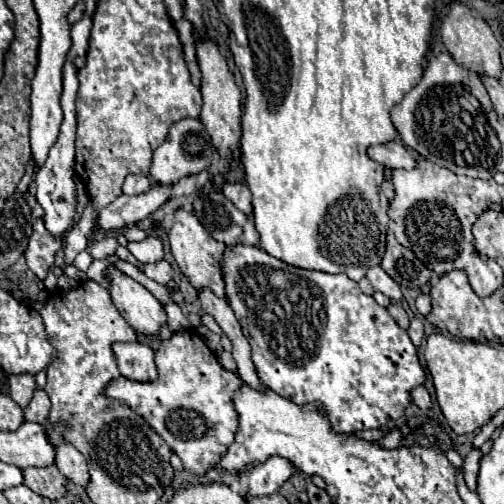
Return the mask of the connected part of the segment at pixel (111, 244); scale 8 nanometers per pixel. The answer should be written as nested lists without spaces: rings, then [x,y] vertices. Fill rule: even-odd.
[[[104,233],[102,237],[92,241],[90,255],[92,255],[92,259],[106,259],[108,255],[112,255],[116,251],[116,247],[118,247],[116,237],[112,233]]]

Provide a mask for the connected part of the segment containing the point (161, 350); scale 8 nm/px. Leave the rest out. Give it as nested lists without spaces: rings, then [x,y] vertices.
[[[180,331],[170,339],[160,341],[156,349],[158,379],[140,383],[126,377],[116,377],[104,387],[104,395],[120,399],[132,407],[166,443],[180,455],[184,467],[196,475],[210,471],[220,455],[234,441],[238,429],[238,413],[232,407],[232,393],[240,387],[240,377],[220,367],[216,355],[196,333]]]

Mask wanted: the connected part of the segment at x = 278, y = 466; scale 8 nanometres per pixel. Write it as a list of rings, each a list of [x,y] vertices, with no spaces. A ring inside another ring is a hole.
[[[274,455],[266,463],[250,469],[250,481],[248,481],[246,495],[260,497],[260,495],[276,493],[282,487],[282,483],[286,483],[290,477],[298,473],[300,469],[294,463],[290,463],[284,457]]]

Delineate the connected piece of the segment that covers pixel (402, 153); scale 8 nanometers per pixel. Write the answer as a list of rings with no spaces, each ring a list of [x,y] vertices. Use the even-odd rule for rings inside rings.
[[[400,141],[372,145],[372,147],[368,147],[368,155],[370,155],[370,159],[374,159],[376,163],[380,163],[382,167],[388,167],[388,169],[400,169],[400,167],[412,169],[412,167],[416,167],[414,157],[406,151],[404,143],[400,143]]]

